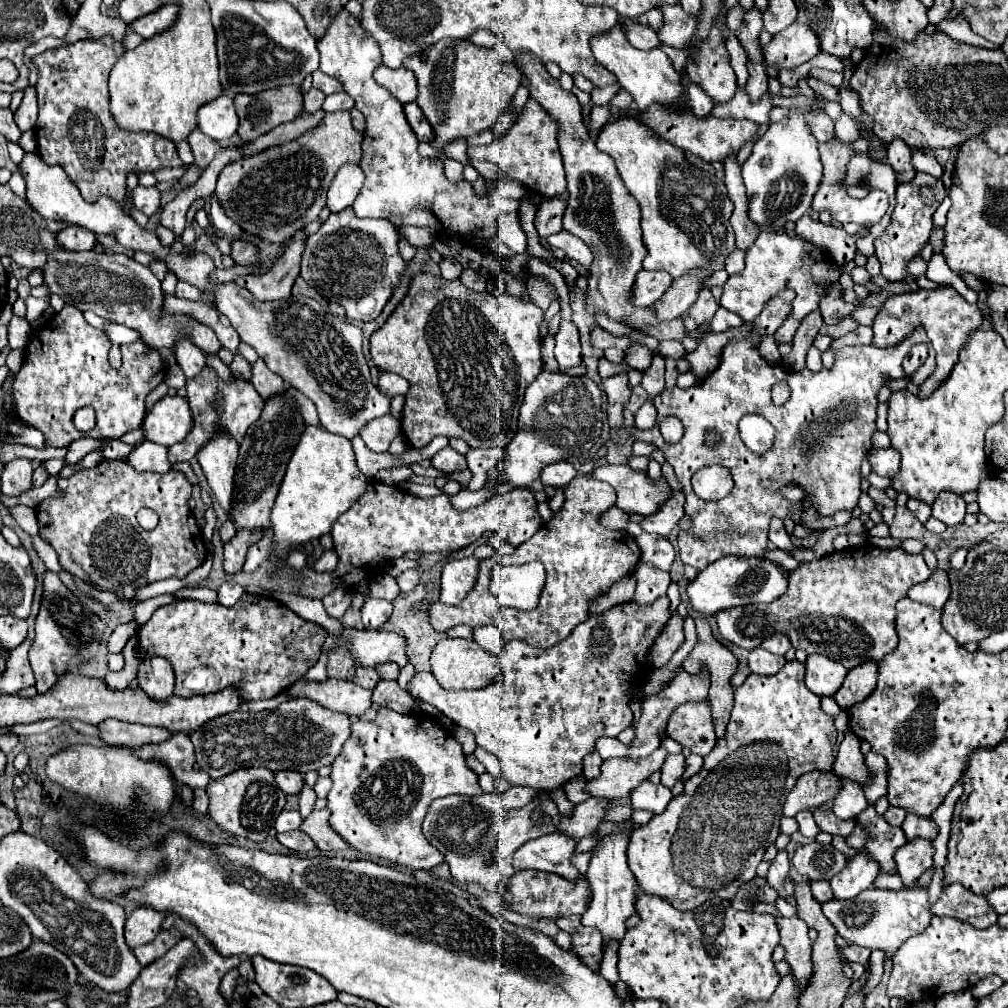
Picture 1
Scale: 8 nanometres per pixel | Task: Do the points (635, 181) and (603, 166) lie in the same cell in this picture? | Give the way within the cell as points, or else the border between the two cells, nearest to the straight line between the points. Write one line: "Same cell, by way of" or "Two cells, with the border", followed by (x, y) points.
Two cells, with the border (595, 136), (598, 149), (614, 159), (623, 184), (639, 203), (642, 241), (646, 248), (646, 256), (642, 261)

